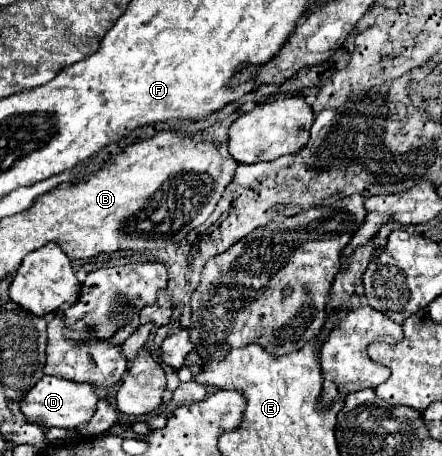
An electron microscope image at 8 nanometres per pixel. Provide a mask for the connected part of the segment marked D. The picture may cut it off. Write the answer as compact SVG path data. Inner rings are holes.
M43 375L41 381L35 385L35 389L31 389L31 393L27 393L27 397L23 399L21 409L31 423L45 423L45 427L75 429L83 423L89 423L89 419L97 411L97 401L99 397L95 389L87 383L73 383L67 379Z

